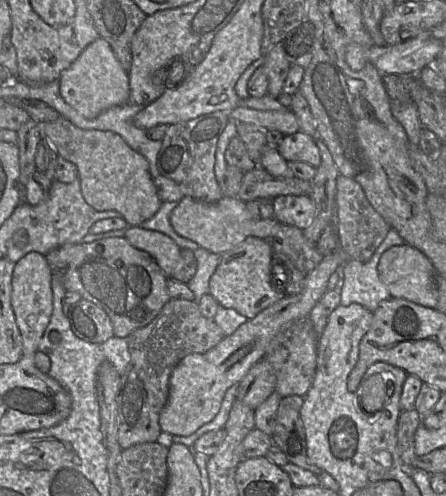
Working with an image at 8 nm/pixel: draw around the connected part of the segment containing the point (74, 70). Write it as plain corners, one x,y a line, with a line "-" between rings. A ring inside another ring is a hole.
103,38
89,44
78,58
61,72
60,94
81,116
94,119
103,111
128,103
130,85
128,73
122,68
111,46

